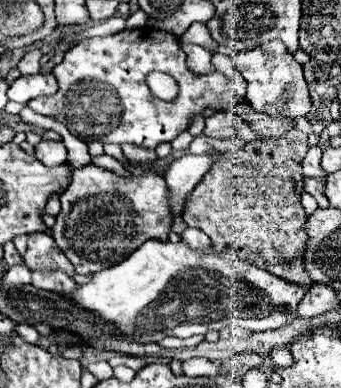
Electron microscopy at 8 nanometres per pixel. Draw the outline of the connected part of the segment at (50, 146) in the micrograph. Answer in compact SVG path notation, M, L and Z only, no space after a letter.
M40 140L36 144L36 158L46 166L56 166L66 160L66 148L62 142L54 140Z

